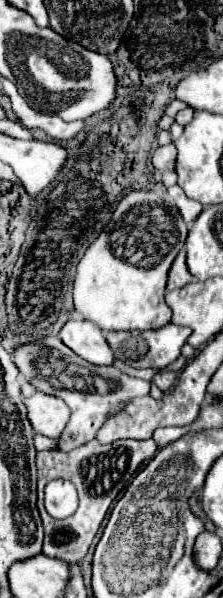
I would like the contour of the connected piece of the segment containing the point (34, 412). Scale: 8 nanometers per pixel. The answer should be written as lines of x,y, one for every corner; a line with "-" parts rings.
37,392
31,398
27,398
25,404
29,410
27,416
35,432
41,432
49,438
57,438
69,422
69,406
57,396

